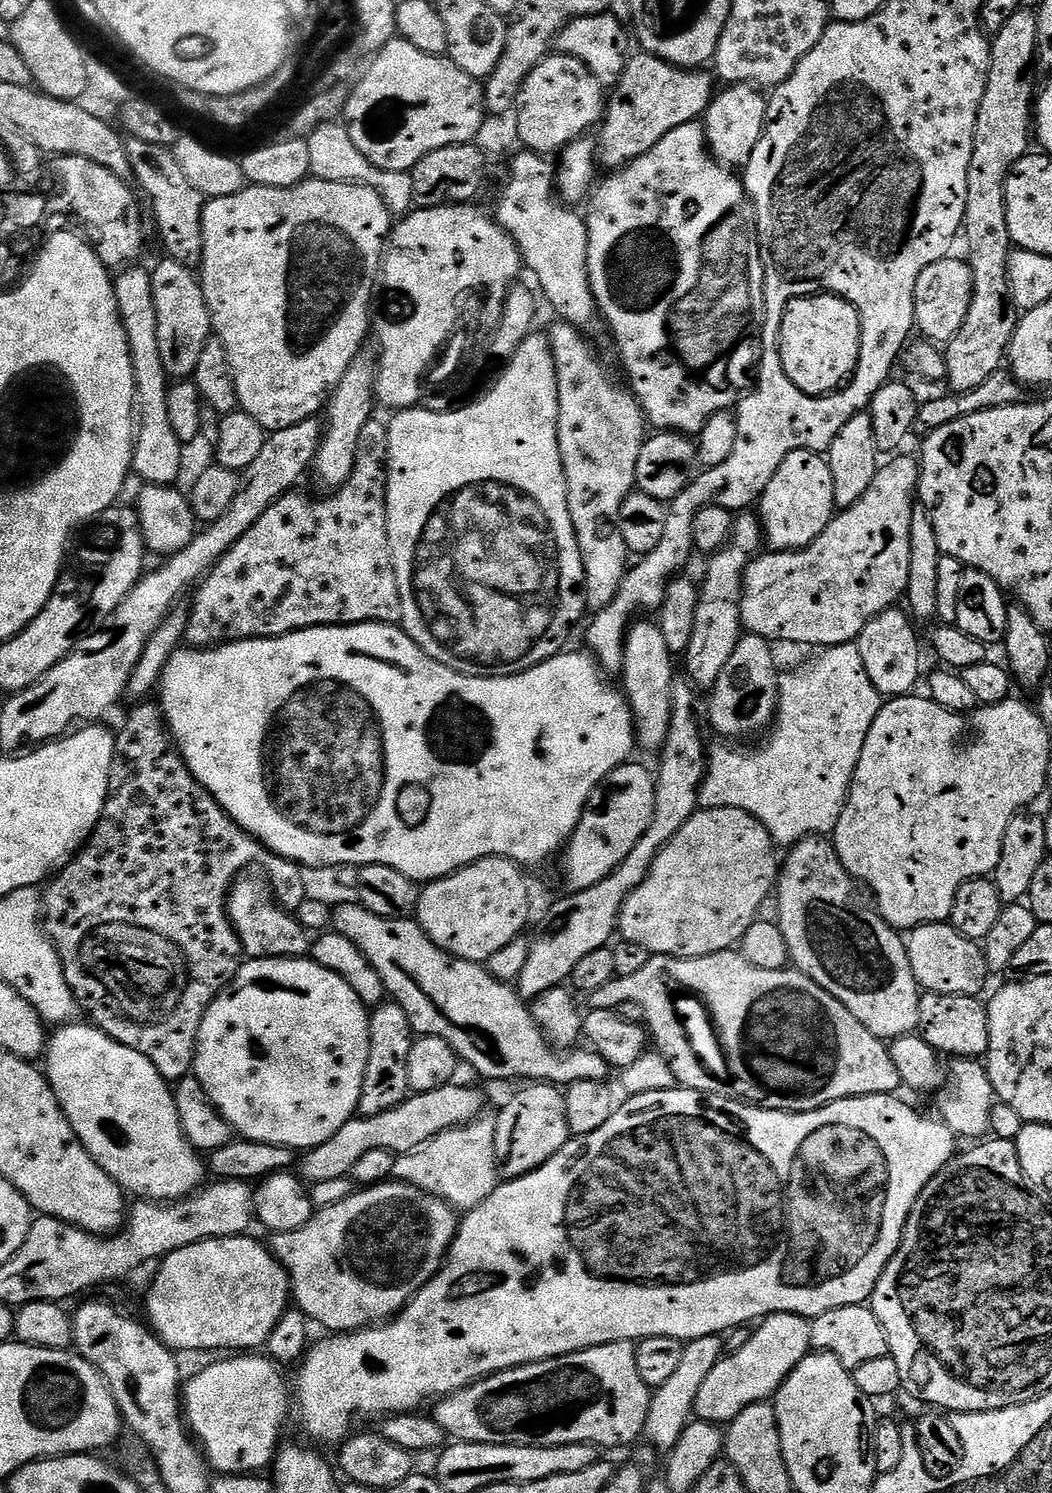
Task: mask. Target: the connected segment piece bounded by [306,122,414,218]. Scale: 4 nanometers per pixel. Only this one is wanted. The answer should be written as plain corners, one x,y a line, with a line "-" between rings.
333,122
318,126
306,137
310,150
310,173
322,182
342,182
343,184
361,184
372,188
382,198
382,202
393,217
403,218
413,211
414,182
411,172
382,170
354,146
347,127
343,123

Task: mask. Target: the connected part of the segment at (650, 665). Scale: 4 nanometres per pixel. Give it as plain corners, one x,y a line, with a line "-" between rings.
637,619
624,635
622,691
628,697
629,706
632,707
632,719
636,722
639,747
659,750
664,747
664,739
670,728
674,653
666,646
666,638
662,638
659,623
652,621
651,624
648,620
651,619

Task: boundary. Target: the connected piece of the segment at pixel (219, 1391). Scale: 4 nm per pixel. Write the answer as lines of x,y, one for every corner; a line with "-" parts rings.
267,1355
229,1356
229,1360
216,1360
197,1376
187,1377
182,1388
182,1415
217,1473
256,1474
275,1461
281,1447
280,1435
288,1420
288,1384
280,1373
281,1365

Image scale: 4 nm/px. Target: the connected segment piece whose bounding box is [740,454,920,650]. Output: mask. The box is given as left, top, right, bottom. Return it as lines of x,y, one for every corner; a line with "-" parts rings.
896,454
889,462
881,463
874,474
874,482
870,482
870,490
854,502
854,506
837,511
832,521
814,538
810,546
794,552
778,552
775,550
765,551
755,558
749,559
748,569
744,572
744,586
740,590
740,623
745,633
753,636
761,636
763,640
777,642
785,640
788,644
817,644
817,649
835,648
837,644
850,644
859,641
866,622
870,622
878,614
882,614
888,608
899,605
902,597
908,590
908,579
910,578
910,526
912,525
912,510
914,501
918,496
920,487
920,462
915,455
900,456

